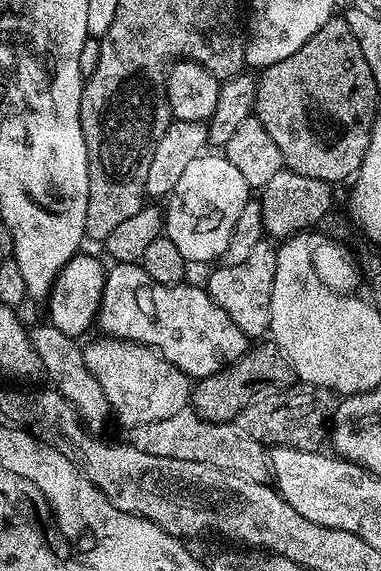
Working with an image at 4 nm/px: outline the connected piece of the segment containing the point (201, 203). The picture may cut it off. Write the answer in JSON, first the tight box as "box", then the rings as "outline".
{"box":[165,152,249,264],"outline":[[[204,152],[185,167],[181,180],[177,180],[166,199],[165,237],[173,240],[177,252],[181,252],[188,264],[214,263],[222,259],[230,248],[231,238],[248,199],[249,187],[245,176],[241,176],[241,172],[237,172],[222,153]]]}

